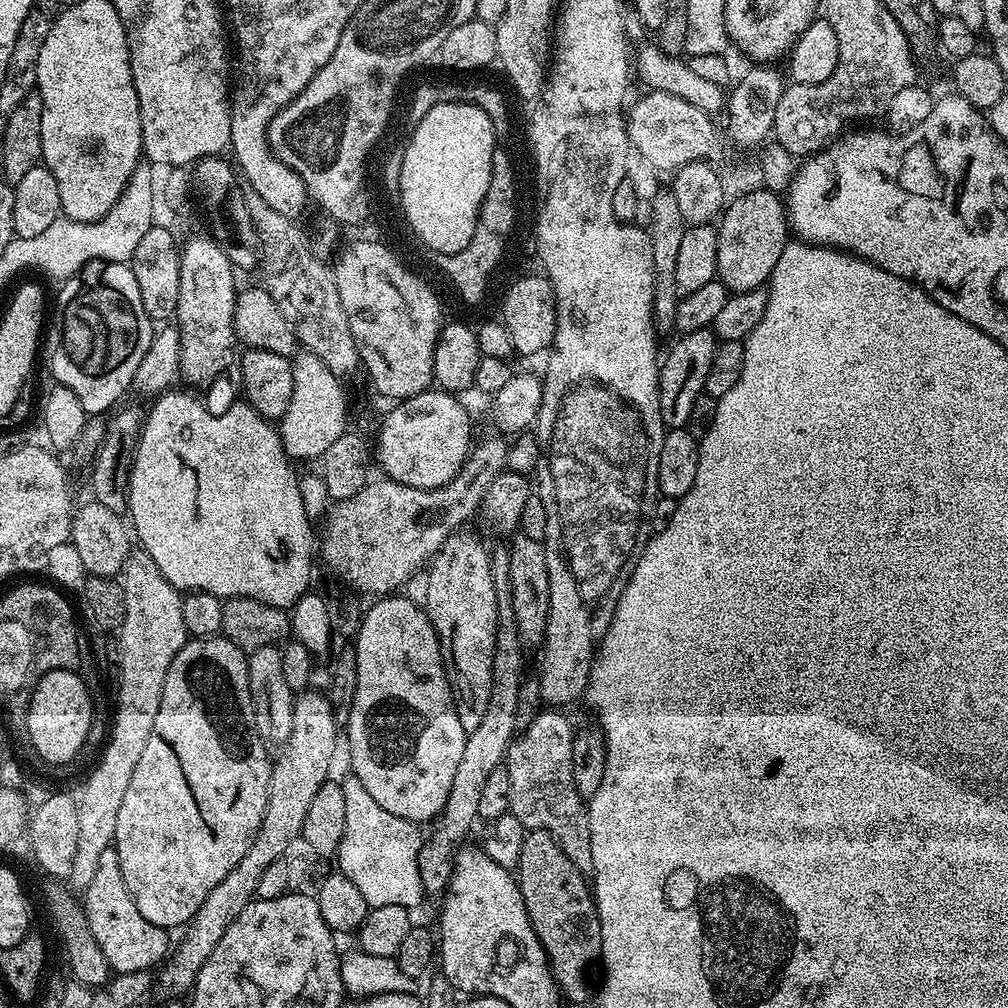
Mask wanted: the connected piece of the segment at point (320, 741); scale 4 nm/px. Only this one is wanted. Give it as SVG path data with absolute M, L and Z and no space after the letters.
M305 690L296 696L294 730L290 730L290 738L279 749L280 757L275 757L268 783L268 805L262 814L258 834L254 842L250 842L250 850L242 854L242 862L238 862L238 866L234 866L234 870L230 870L230 874L226 874L226 878L206 894L206 902L198 906L188 921L180 945L177 948L175 945L170 959L159 969L160 988L169 988L172 994L180 994L176 992L187 993L195 985L206 958L210 958L214 946L222 942L222 934L226 934L234 918L238 918L238 914L257 899L258 881L262 879L266 866L275 860L285 859L289 843L301 836L310 802L319 788L330 780L328 767L336 756L336 719L338 713L327 695Z

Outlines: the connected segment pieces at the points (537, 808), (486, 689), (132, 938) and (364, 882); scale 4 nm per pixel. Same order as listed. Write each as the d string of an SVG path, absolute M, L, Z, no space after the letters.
M546 708L540 712L522 731L512 740L506 755L506 767L510 778L510 806L508 811L518 822L524 824L525 829L533 832L548 832L556 839L563 853L570 858L575 868L581 874L591 875L593 855L590 853L590 828L588 808L585 799L576 788L576 773L573 770L573 738L574 726L567 718L558 713L561 711Z
M466 531L453 532L432 557L427 569L428 585L424 588L428 601L423 601L422 607L440 639L458 722L462 722L465 733L469 733L476 730L485 717L490 697L498 603L495 602L489 549L480 545L474 533Z
M115 847L102 853L98 870L82 894L82 907L90 934L94 934L94 942L98 942L98 950L102 950L113 973L152 970L165 963L170 952L169 929L154 926L154 922L146 922L146 918L142 918L142 910L138 910L126 886L126 878L122 878L122 866Z
M345 776L341 788L345 794L346 818L338 851L339 871L350 878L354 886L358 886L369 909L395 905L416 910L420 899L426 896L422 878L419 877L418 856L422 835L416 829L419 828L417 821L390 814L390 810L378 806L378 802L370 798L366 786L362 786L356 776Z

